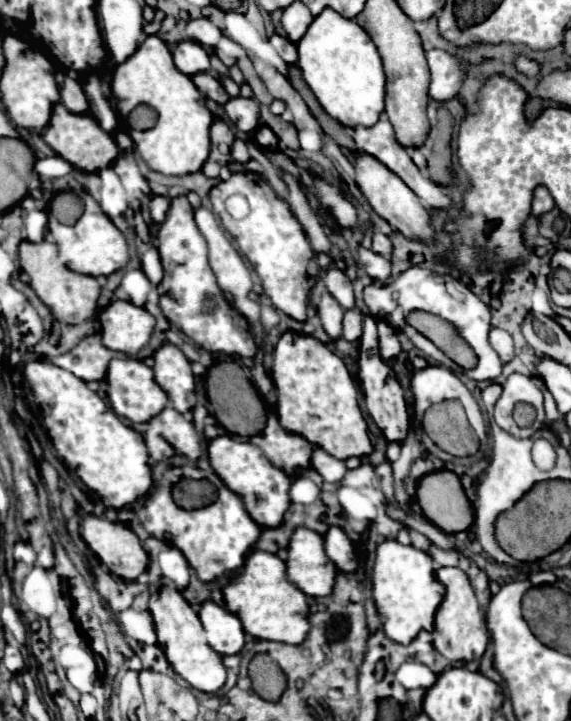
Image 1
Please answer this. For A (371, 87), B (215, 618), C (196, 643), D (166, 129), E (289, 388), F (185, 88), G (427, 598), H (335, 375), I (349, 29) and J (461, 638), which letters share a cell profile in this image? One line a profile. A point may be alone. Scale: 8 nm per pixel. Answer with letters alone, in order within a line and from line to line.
A I
B
C
D F
E H
G
J

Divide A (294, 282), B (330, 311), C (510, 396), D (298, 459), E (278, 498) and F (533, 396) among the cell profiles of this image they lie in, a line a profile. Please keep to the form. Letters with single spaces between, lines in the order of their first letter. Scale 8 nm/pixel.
A
B
C F
D
E

